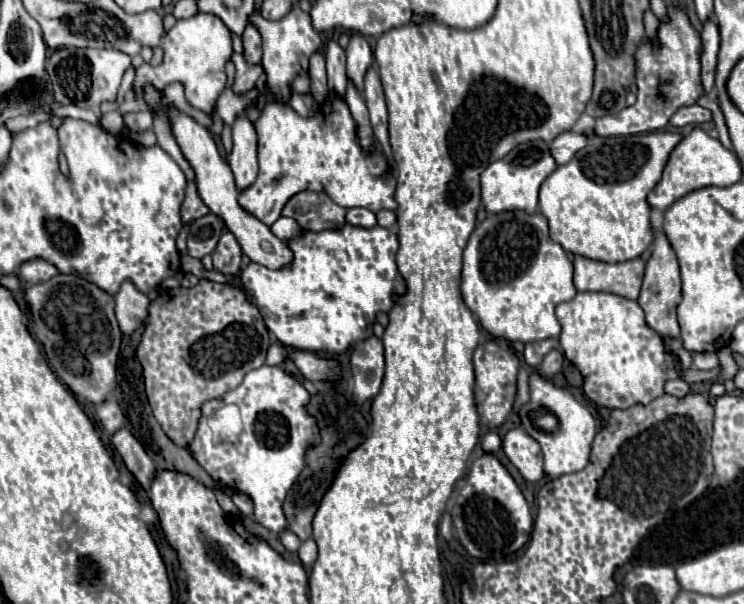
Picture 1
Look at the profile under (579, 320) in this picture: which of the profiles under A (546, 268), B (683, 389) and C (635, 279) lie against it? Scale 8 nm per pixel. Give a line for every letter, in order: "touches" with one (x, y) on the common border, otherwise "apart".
A: touches (556, 316)
B: touches (669, 380)
C: touches (609, 292)

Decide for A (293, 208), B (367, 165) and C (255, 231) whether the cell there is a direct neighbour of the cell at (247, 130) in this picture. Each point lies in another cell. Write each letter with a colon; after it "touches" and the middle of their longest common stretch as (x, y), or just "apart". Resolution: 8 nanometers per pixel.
A: apart
B: touches (256, 157)
C: touches (232, 174)

